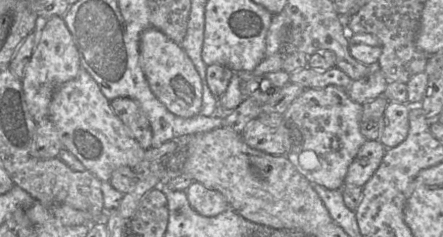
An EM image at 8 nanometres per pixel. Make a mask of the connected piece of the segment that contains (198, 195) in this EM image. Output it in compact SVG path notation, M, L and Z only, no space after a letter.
M197 181L190 184L186 190L186 195L191 207L205 217L214 217L230 208L220 192Z

